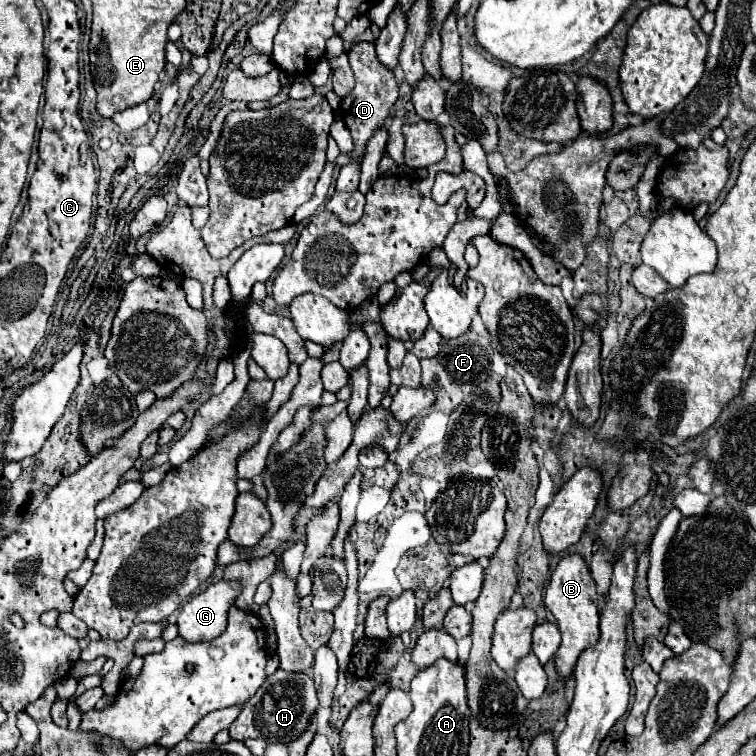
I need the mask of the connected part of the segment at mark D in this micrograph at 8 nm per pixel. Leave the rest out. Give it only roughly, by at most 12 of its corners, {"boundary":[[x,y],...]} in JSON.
{"boundary":[[372,42],[348,52],[356,86],[340,102],[360,164],[398,98],[398,78]]}

